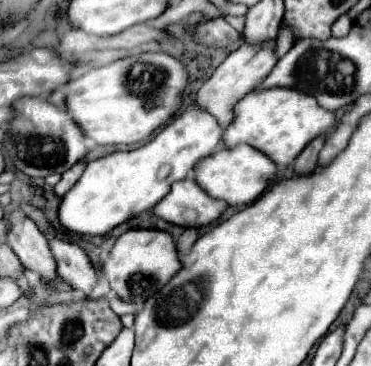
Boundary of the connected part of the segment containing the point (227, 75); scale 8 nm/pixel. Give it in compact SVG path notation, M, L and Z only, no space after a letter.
M275 41L257 45L257 47L243 43L239 49L229 53L229 57L215 69L215 73L209 77L209 81L205 81L203 87L197 91L197 105L203 111L211 113L219 121L221 129L225 131L229 127L229 123L233 121L233 105L239 99L243 99L247 93L255 91L263 83L263 79L269 75L269 71L273 69L275 63L277 63Z

